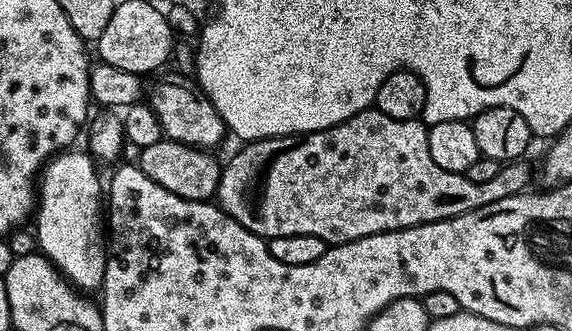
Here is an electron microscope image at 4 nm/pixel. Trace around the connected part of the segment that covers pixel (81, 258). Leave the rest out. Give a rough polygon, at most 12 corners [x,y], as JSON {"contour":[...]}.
{"contour":[[65,150],[38,177],[36,240],[69,284],[103,285],[102,176]]}

